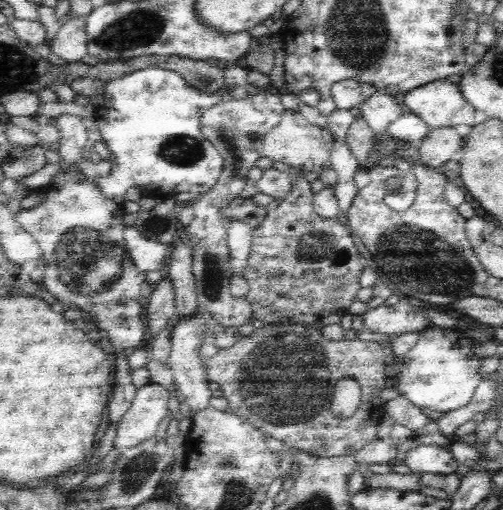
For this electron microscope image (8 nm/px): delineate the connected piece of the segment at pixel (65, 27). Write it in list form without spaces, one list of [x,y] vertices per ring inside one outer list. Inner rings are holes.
[[[86,17],[66,20],[50,41],[51,53],[59,55],[67,65],[79,63],[87,55]]]

